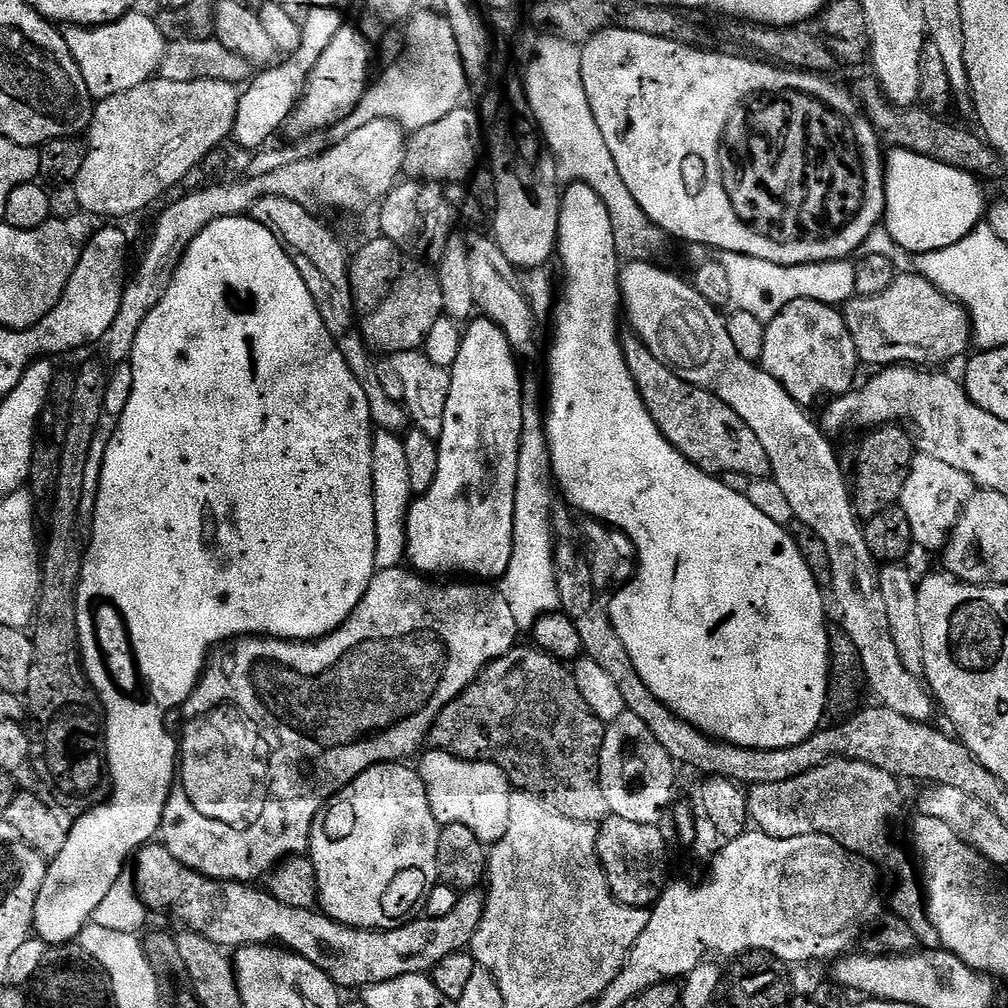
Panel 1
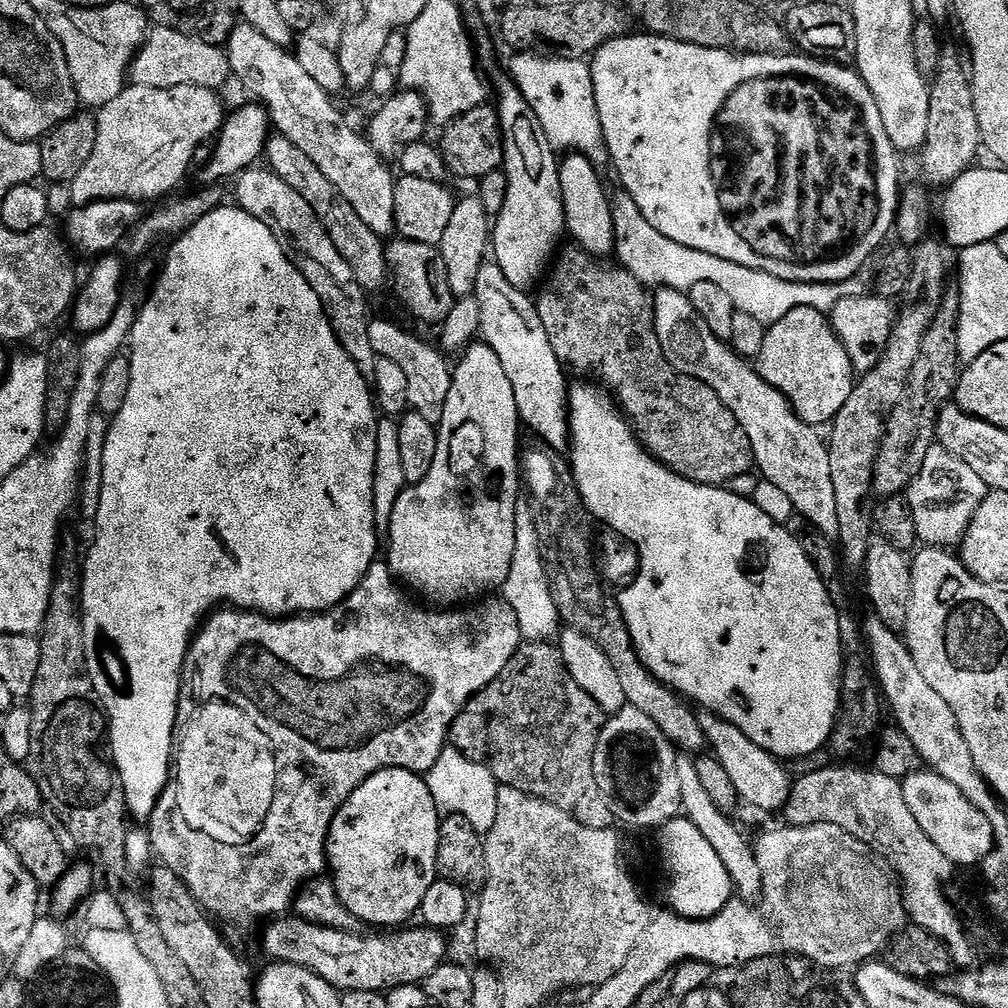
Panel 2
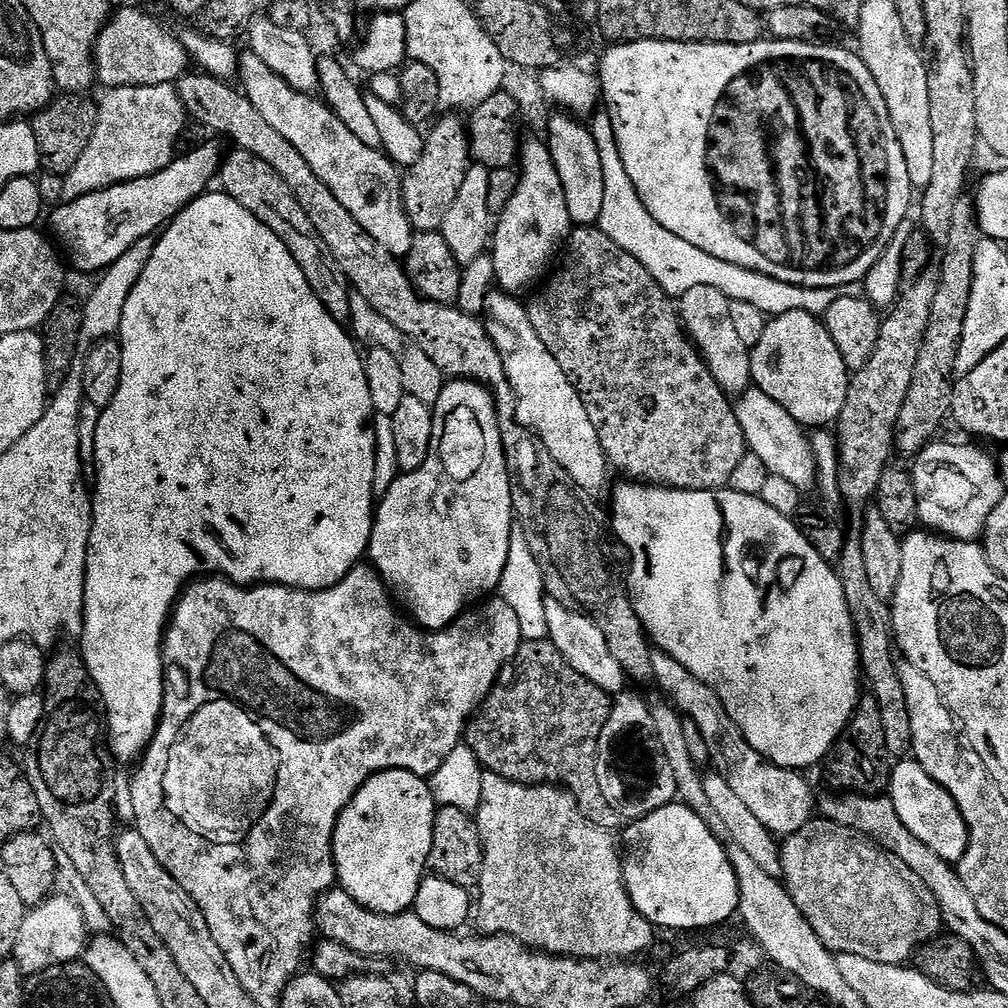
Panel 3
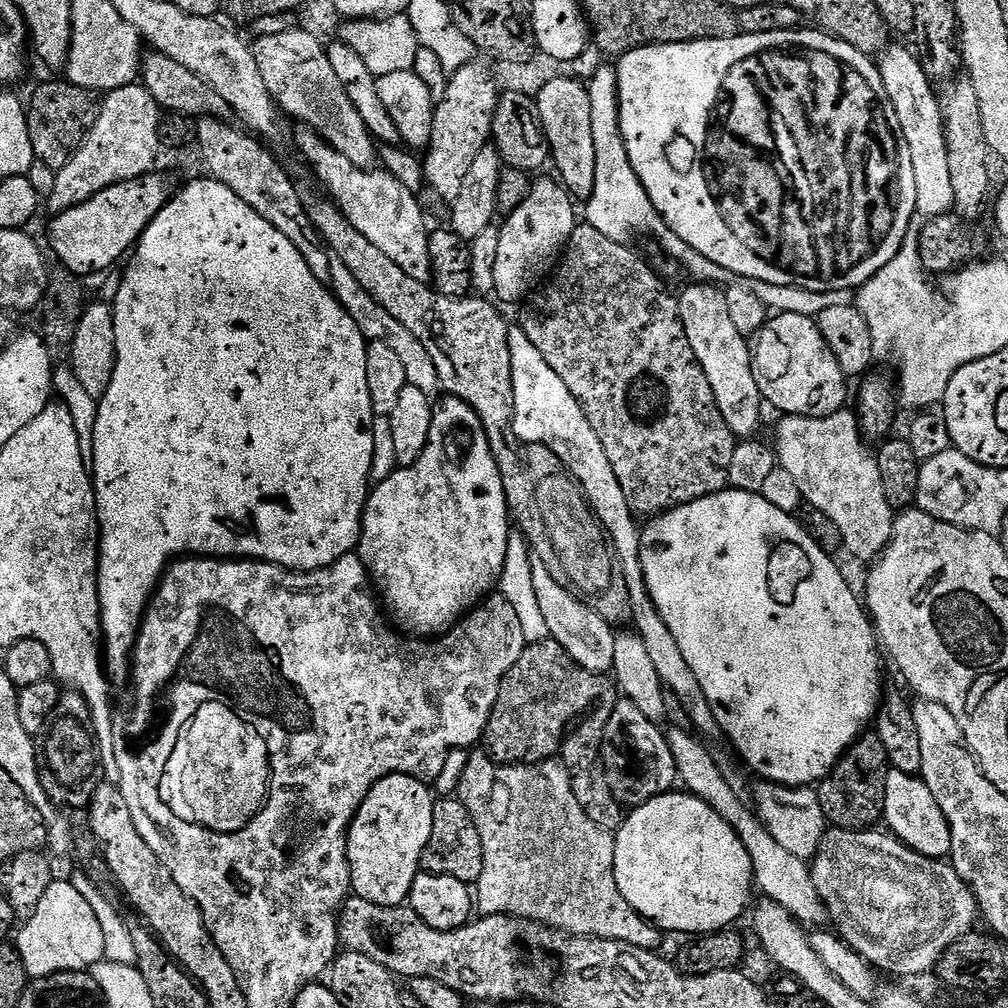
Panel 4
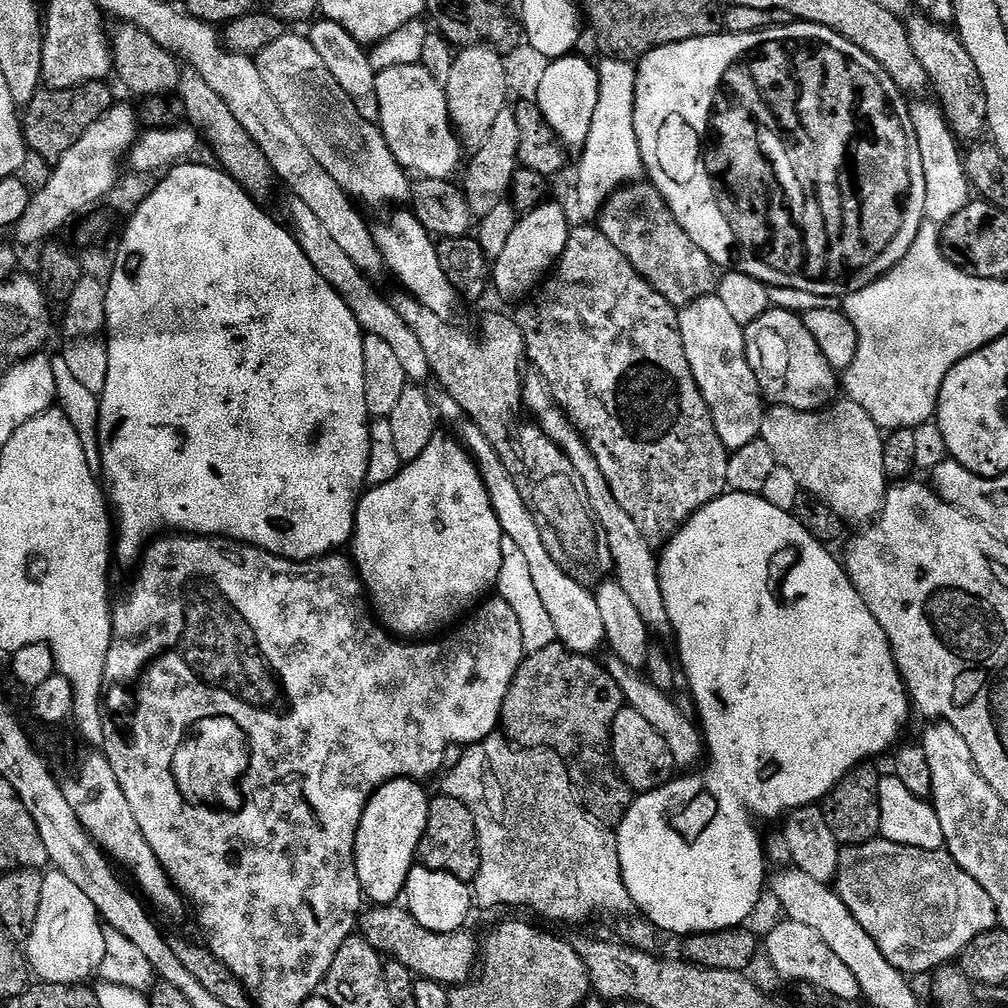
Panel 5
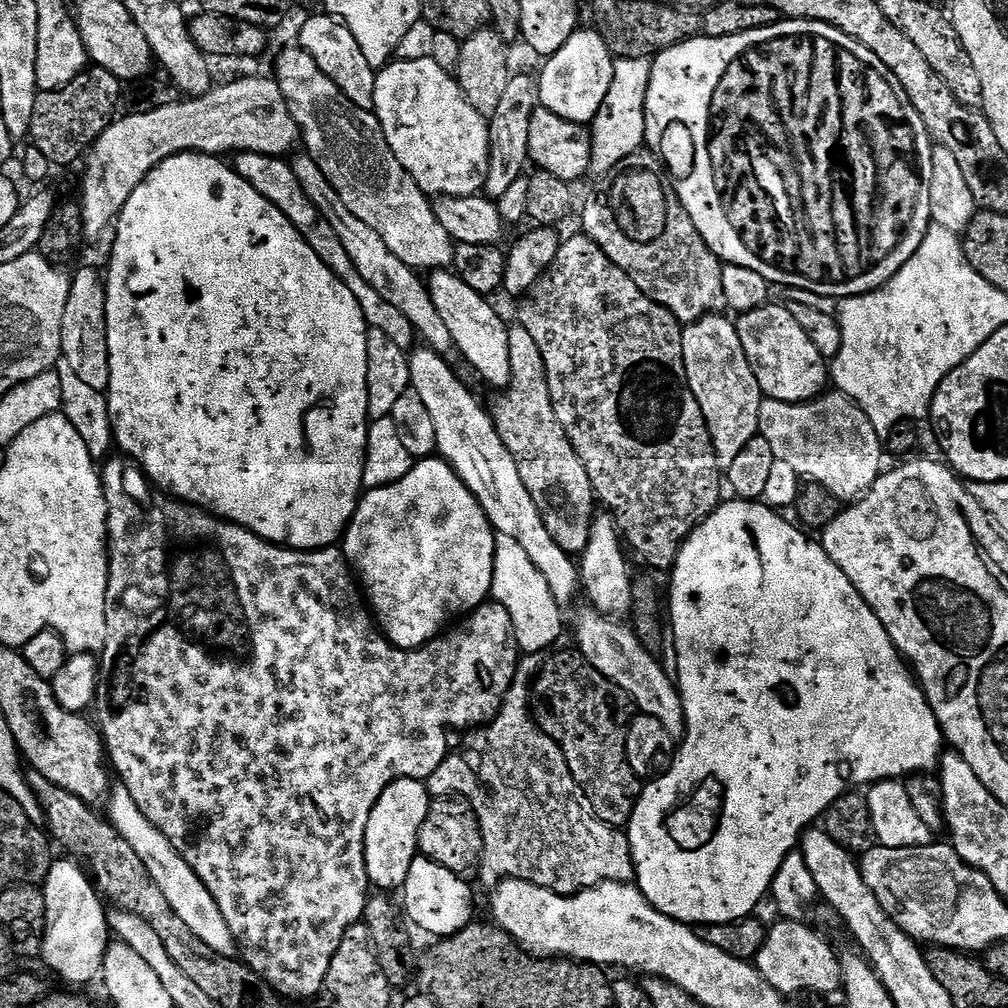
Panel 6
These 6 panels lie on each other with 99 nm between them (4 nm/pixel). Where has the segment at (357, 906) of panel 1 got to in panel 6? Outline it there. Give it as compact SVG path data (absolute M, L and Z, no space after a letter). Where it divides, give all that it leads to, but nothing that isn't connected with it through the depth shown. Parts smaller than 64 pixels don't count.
M396 780L390 786L386 786L386 790L378 798L370 814L370 822L366 822L364 839L368 883L373 889L403 889L410 874L410 866L418 855L418 834L422 830L422 822L426 822L429 803L428 785L422 780Z

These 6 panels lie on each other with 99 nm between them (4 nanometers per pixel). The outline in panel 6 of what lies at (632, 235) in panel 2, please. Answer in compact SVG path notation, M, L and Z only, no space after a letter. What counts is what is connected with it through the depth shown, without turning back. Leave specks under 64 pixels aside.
M617 59L614 66L610 90L590 125L592 136L589 173L594 176L604 175L622 161L637 155L644 144L645 96L651 63L647 59Z

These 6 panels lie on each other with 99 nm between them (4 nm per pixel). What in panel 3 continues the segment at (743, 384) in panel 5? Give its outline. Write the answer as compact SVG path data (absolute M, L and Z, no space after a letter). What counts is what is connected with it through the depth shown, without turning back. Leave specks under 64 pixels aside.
M697 286L679 297L678 315L714 382L718 382L726 394L739 394L752 384L752 354L734 330L734 322L730 319L731 305L732 301L722 294L722 290L714 290L714 286Z

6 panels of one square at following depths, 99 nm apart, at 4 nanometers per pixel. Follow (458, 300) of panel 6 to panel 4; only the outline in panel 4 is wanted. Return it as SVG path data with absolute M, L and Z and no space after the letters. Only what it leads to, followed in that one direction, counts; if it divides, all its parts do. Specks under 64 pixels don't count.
M300 130L296 136L296 148L304 155L312 172L324 183L327 193L340 213L352 223L358 234L366 234L390 262L406 270L410 278L427 281L432 275L432 259L428 254L430 227L424 221L424 212L416 202L417 197L390 173L368 168L356 168L350 158L338 154L322 137L311 130Z

